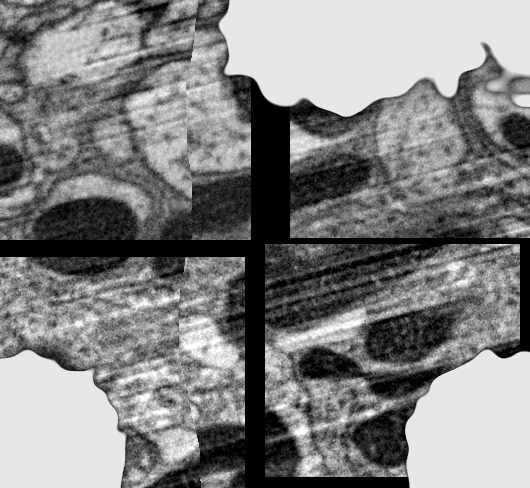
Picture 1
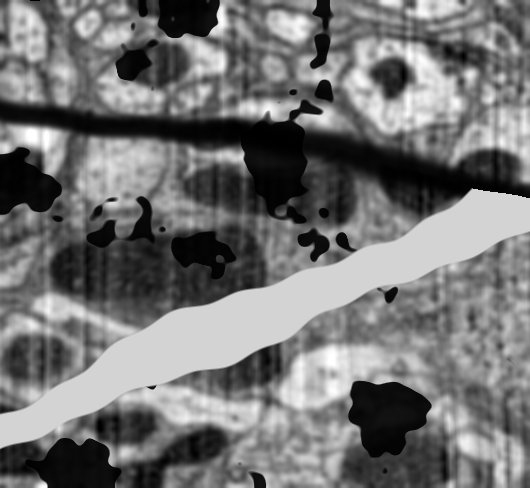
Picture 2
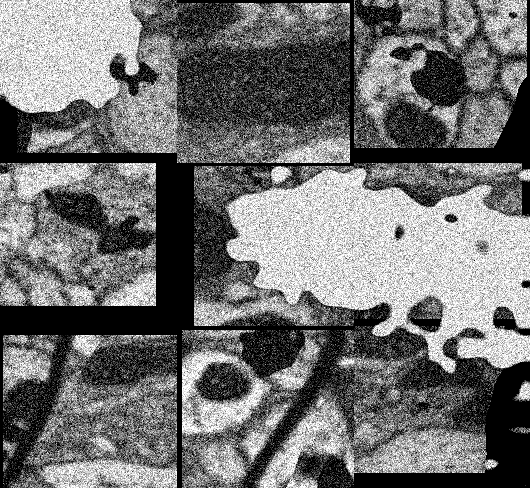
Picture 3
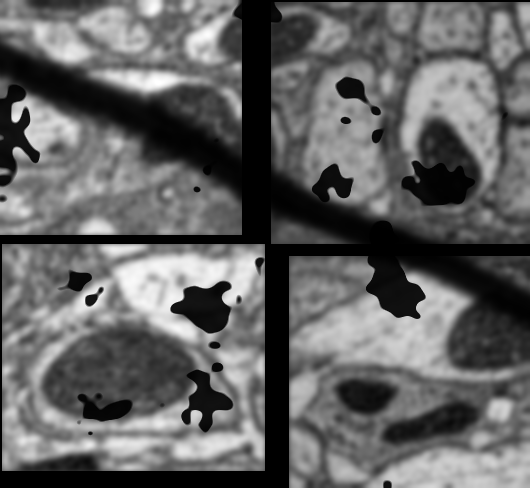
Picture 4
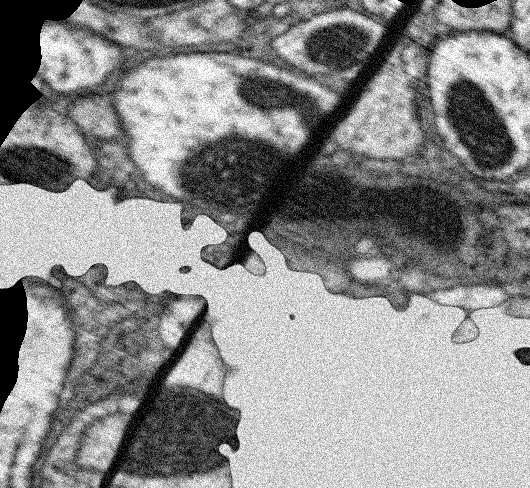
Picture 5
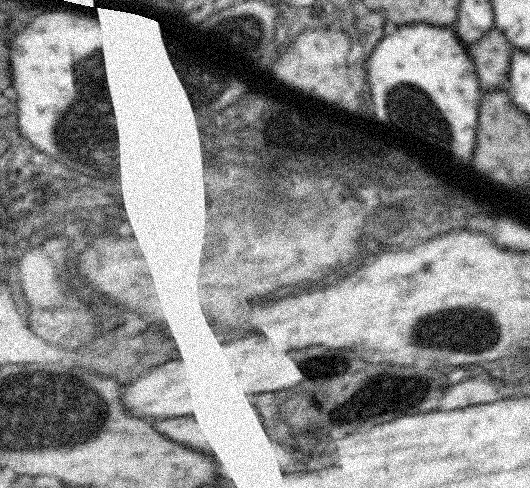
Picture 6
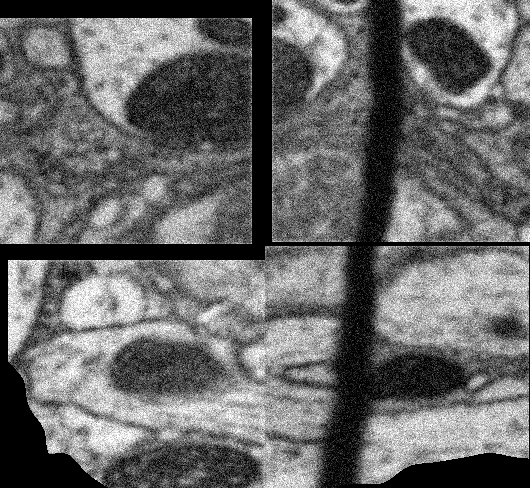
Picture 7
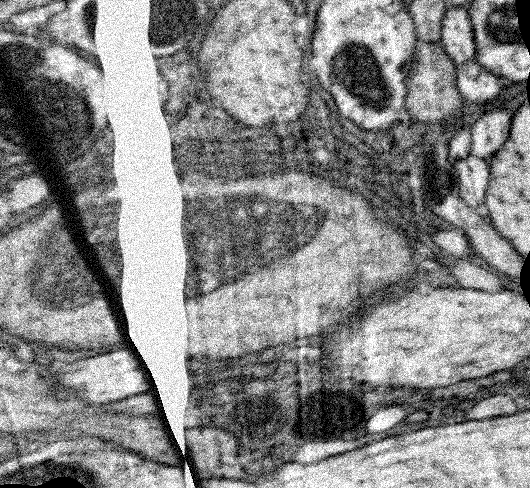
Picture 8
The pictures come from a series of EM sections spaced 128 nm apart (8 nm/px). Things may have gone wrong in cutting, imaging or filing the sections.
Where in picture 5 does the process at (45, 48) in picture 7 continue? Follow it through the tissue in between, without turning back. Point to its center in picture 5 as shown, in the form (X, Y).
(94, 115)

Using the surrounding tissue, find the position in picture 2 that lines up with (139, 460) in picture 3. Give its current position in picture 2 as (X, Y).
(323, 339)

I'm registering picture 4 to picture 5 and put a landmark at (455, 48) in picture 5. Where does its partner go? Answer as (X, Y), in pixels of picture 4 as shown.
(425, 62)

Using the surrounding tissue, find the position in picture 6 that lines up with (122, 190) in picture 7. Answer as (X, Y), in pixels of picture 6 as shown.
(29, 217)

